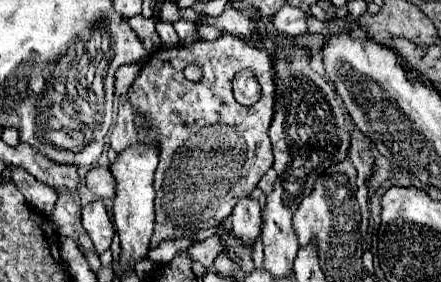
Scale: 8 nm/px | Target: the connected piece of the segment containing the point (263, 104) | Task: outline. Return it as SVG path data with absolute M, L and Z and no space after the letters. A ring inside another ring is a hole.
M222 34L218 40L196 40L192 44L178 44L174 48L160 46L156 52L148 56L148 60L142 66L140 76L130 86L130 104L122 104L118 110L118 118L114 124L114 132L110 134L110 148L116 152L124 152L132 144L142 144L142 140L148 140L148 144L158 146L158 168L154 174L154 190L156 190L156 228L152 234L150 246L156 248L160 240L164 238L182 238L192 236L200 228L212 228L218 222L226 220L236 204L238 198L248 196L260 178L266 174L266 170L274 164L272 156L272 144L268 136L270 122L274 120L274 100L276 100L276 82L274 82L274 66L272 56L264 50L256 50L254 44ZM188 64L196 64L202 70L202 80L192 82L186 80L184 68ZM250 68L258 76L258 82L262 86L262 96L254 106L242 106L232 96L232 78L238 70ZM140 112L150 118L152 130L148 134L140 134L134 130L132 114Z

